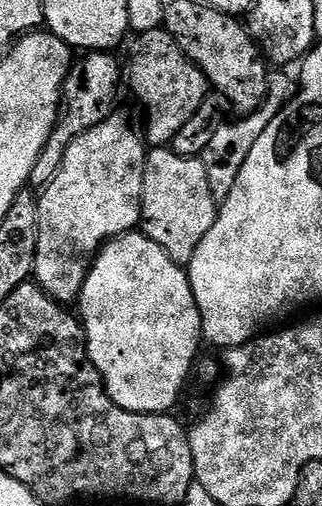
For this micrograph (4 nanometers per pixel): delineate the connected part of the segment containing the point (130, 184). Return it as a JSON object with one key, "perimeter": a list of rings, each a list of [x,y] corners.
{"perimeter":[[[115,112],[111,116],[107,116],[107,120],[103,120],[103,124],[95,124],[95,128],[91,128],[87,132],[83,132],[83,136],[79,136],[75,140],[75,144],[71,144],[71,148],[67,148],[67,156],[63,156],[63,164],[59,168],[59,172],[55,172],[55,176],[40,191],[37,200],[37,227],[39,228],[39,238],[35,244],[35,264],[33,265],[33,278],[38,286],[43,288],[43,292],[47,292],[47,296],[51,296],[57,302],[62,304],[73,304],[81,297],[81,289],[89,275],[89,269],[93,267],[93,260],[101,252],[101,247],[107,242],[113,241],[114,238],[120,238],[121,235],[136,231],[141,224],[141,201],[143,200],[143,168],[145,167],[145,156],[147,153],[146,143],[137,135],[137,130],[133,127],[133,122],[127,115],[122,112]]]}

